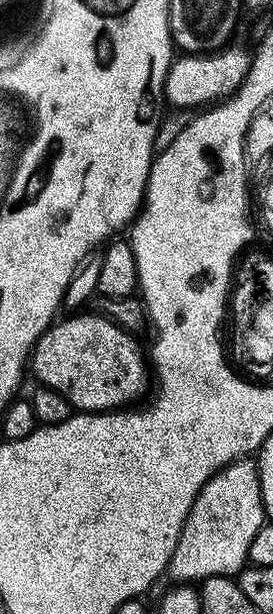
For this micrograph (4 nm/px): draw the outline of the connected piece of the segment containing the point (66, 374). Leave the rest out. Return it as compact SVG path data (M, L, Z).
M99 312L84 314L73 313L65 322L57 321L44 331L44 335L36 341L30 355L30 370L36 373L41 387L58 391L72 408L80 412L111 412L117 408L128 408L135 398L144 394L144 389L150 386L150 366L146 354L140 351L133 335L111 322Z

